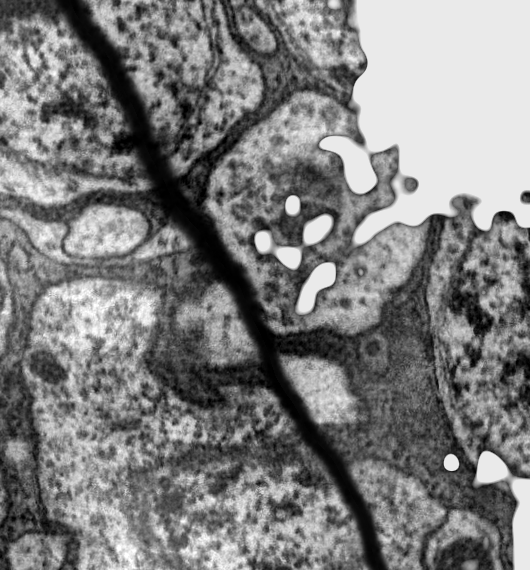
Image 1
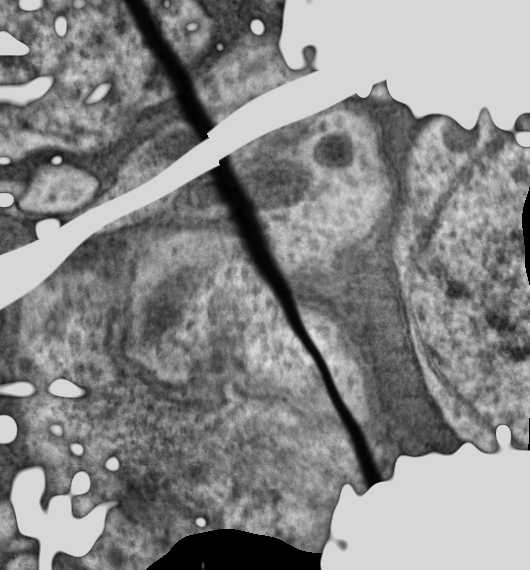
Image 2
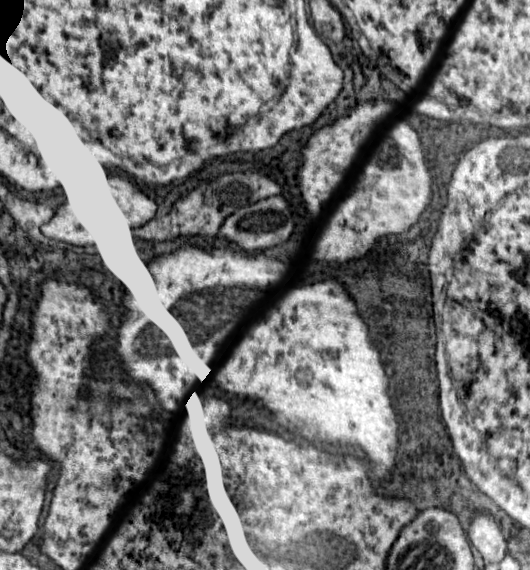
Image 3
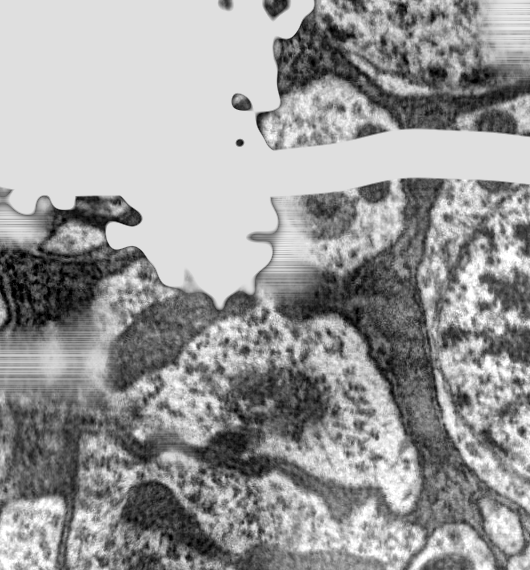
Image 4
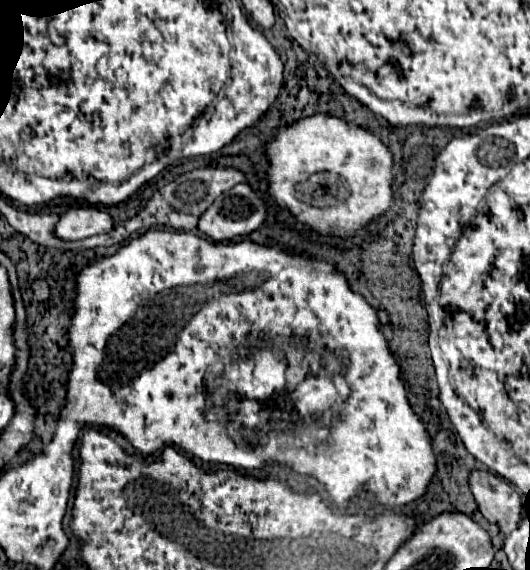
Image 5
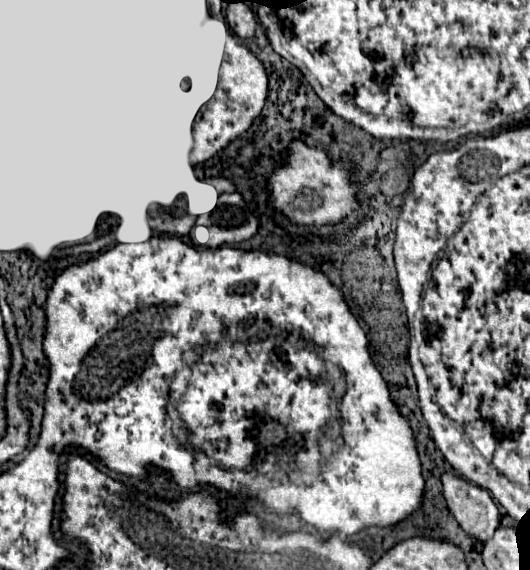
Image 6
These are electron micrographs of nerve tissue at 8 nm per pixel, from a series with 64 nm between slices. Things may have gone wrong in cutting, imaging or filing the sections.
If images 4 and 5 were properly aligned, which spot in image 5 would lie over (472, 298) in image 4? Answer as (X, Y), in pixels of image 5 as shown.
(472, 275)

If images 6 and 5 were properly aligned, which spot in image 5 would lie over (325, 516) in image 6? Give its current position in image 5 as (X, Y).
(344, 503)

